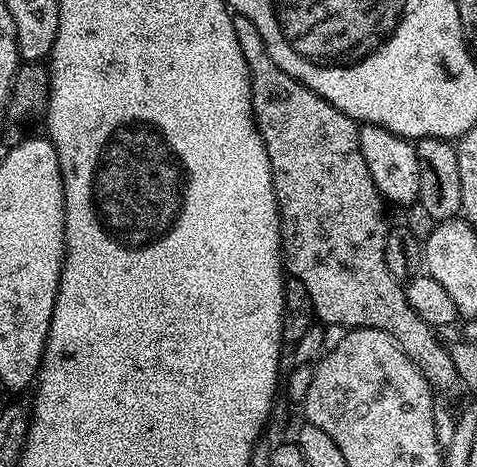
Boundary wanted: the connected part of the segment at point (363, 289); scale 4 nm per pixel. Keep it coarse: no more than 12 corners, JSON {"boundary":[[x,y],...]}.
{"boundary":[[235,16],[282,224],[314,316],[384,331],[431,390],[449,348],[384,259],[359,122]]}

